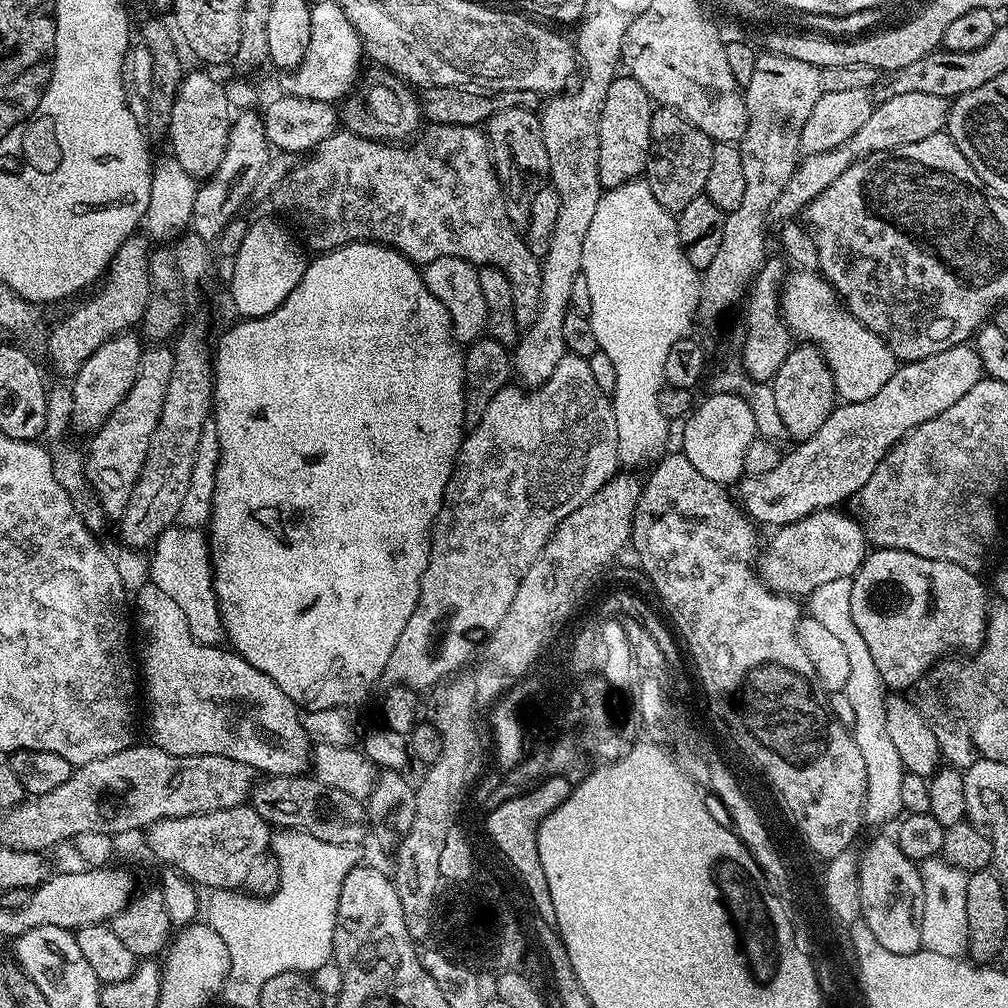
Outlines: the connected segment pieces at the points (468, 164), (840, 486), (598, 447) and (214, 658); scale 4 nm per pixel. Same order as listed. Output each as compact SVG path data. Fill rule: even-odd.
M439 123L433 128L425 127L407 146L393 146L388 142L375 142L353 135L352 180L348 176L340 180L340 172L336 168L316 168L312 176L293 175L276 189L276 208L285 221L293 220L304 231L303 243L309 249L312 247L316 254L333 252L335 248L356 240L373 240L375 244L397 248L417 266L434 262L434 258L449 256L477 266L502 270L510 282L517 329L526 329L532 325L534 318L538 318L540 309L541 261L530 254L517 225L508 217L508 200L492 164L487 135L475 124Z
M965 343L951 347L950 350L942 350L938 354L930 354L930 358L901 363L890 382L886 382L886 386L882 386L882 390L878 390L874 398L866 398L866 402L853 404L844 402L833 408L830 418L822 422L818 434L799 441L792 446L796 448L790 449L789 452L787 449L781 455L778 466L774 466L774 470L768 471L767 474L742 475L738 481L738 500L743 511L757 525L779 526L798 522L823 508L843 505L843 500L851 501L862 490L862 486L870 482L870 474L874 474L882 458L900 439L918 426L930 422L930 418L942 414L942 410L950 410L950 406L954 406L954 402L958 402L963 394L976 386L983 376L980 355L975 347Z
M565 354L558 366L554 366L554 374L539 388L531 389L527 394L520 386L506 386L490 398L490 406L486 406L486 414L482 414L480 421L465 435L460 441L460 453L456 456L456 464L452 467L452 476L448 480L448 485L444 491L444 505L440 508L440 513L436 515L436 523L432 525L432 549L426 570L420 579L420 593L418 594L418 606L414 606L414 614L410 614L410 622L406 622L406 630L402 630L402 635L398 637L398 642L390 654L390 662L386 673L387 679L392 684L406 684L410 688L424 690L427 684L435 685L441 679L440 672L452 674L457 671L459 664L464 664L468 660L468 652L460 648L464 644L464 635L467 632L484 632L491 634L502 622L502 614L510 610L510 602L514 602L514 594L518 594L518 586L530 570L530 566L542 554L546 542L554 534L554 530L562 522L562 518L569 516L582 502L586 502L600 491L611 476L615 476L618 471L620 459L618 458L618 426L614 422L614 410L609 393L603 392L598 387L598 382L594 382L594 373L590 370L587 360L581 356Z
M151 582L144 587L140 587L134 594L132 602L134 609L134 630L138 632L138 646L136 652L138 655L138 666L140 669L140 680L142 683L142 694L146 696L146 710L148 712L148 730L149 741L156 748L165 750L168 754L174 754L176 757L190 756L220 756L234 758L235 761L245 762L258 772L266 771L269 775L282 773L303 773L311 761L312 740L305 726L299 705L269 675L252 666L245 659L242 659L233 649L224 650L221 645L202 644L196 642L190 634L189 622L186 620L186 614L167 597L158 586Z

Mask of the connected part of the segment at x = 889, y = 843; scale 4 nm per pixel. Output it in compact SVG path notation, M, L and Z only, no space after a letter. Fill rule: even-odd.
M891 835L880 836L868 844L868 849L859 853L860 861L860 914L862 922L890 950L890 954L914 954L921 951L922 938L922 902L924 901L924 887L920 877L917 861L906 858L902 850L896 845Z

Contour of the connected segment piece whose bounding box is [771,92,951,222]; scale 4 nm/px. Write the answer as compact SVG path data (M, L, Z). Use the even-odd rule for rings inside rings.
M907 93L893 95L890 99L879 101L872 109L869 121L865 123L854 134L853 138L848 138L834 150L826 150L822 154L813 156L804 156L797 163L794 174L786 186L782 186L782 194L772 203L771 219L776 222L788 222L807 209L808 203L826 186L842 174L853 162L865 156L871 156L873 152L892 151L909 145L913 142L920 142L923 138L932 137L934 134L943 131L947 127L948 112L951 108L949 99L945 96L925 94L925 93Z

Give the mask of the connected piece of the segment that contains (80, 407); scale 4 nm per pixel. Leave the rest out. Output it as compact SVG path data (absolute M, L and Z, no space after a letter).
M121 334L110 338L80 367L71 381L74 410L72 411L72 424L80 427L87 434L95 433L110 418L112 411L126 398L130 386L134 386L134 378L138 378L142 340L136 334Z

